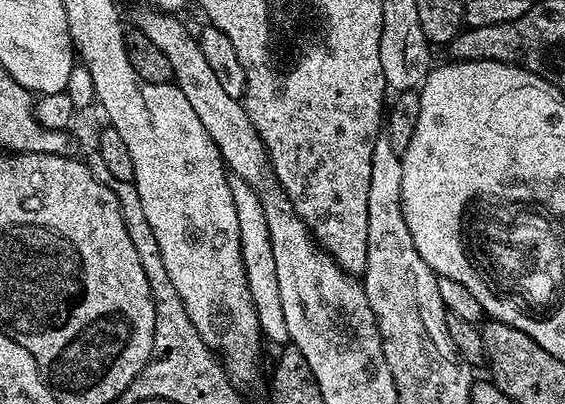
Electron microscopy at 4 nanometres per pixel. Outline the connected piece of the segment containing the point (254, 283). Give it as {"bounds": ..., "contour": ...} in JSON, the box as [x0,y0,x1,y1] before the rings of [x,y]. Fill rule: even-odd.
{"bounds":[231,177,291,347],"contour":[[[231,177],[233,203],[237,207],[237,227],[241,229],[241,259],[245,267],[245,279],[249,283],[249,295],[257,311],[259,330],[275,347],[283,347],[291,340],[289,327],[285,327],[285,311],[281,308],[281,290],[277,283],[277,266],[273,260],[273,243],[269,239],[269,223],[265,223],[265,211],[261,201],[241,178]]]}

